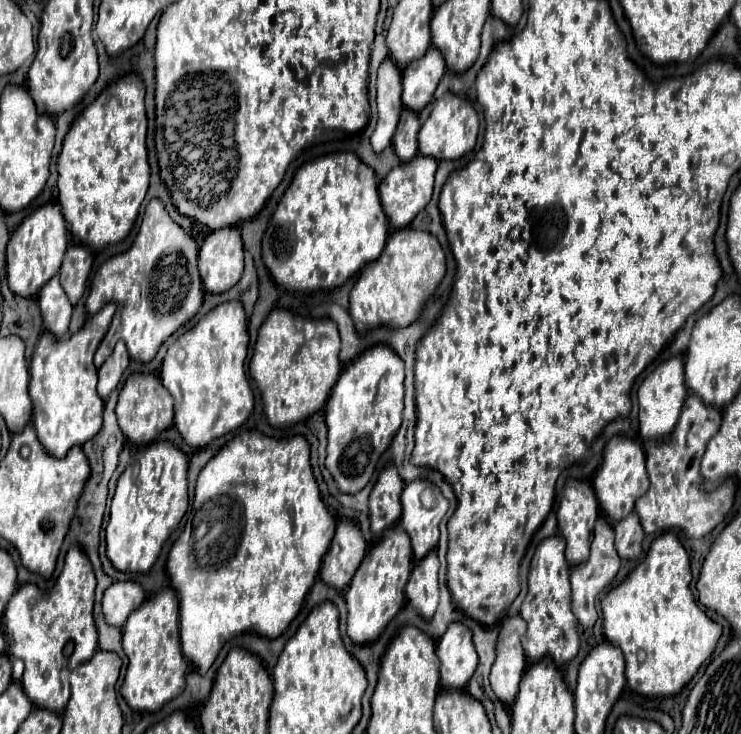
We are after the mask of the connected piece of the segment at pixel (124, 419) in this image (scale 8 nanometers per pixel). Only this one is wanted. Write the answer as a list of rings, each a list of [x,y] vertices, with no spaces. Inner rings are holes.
[[[134,373],[134,375],[128,377],[128,381],[124,383],[124,387],[120,391],[116,413],[118,413],[118,423],[120,423],[122,433],[132,443],[136,443],[136,445],[150,445],[150,443],[156,441],[156,437],[164,429],[168,429],[172,425],[172,419],[174,419],[174,399],[164,389],[164,385],[160,383],[158,375]]]

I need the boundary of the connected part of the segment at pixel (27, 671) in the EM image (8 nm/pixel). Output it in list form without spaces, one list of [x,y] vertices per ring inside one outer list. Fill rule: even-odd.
[[[70,549],[64,569],[48,595],[40,593],[36,585],[20,585],[6,607],[4,629],[8,651],[12,657],[24,661],[22,689],[26,689],[26,695],[40,709],[50,709],[54,713],[64,711],[70,699],[68,673],[82,665],[82,661],[90,661],[98,649],[98,633],[92,617],[94,587],[96,579],[90,559],[82,549]],[[68,641],[74,643],[74,651],[70,657],[64,657],[62,651]]]

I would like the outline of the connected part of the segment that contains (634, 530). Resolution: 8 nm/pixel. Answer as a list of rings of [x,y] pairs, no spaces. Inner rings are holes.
[[[630,513],[630,517],[622,519],[616,527],[616,549],[622,559],[636,559],[642,553],[642,541],[644,541],[644,529],[640,525],[640,519],[636,513]]]

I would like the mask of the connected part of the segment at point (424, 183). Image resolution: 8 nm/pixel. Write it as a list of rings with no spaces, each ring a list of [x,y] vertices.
[[[416,155],[412,161],[394,167],[388,177],[380,183],[382,207],[386,209],[386,217],[394,229],[404,229],[412,223],[412,219],[428,205],[434,187],[434,173],[438,169],[438,161],[426,155]]]

